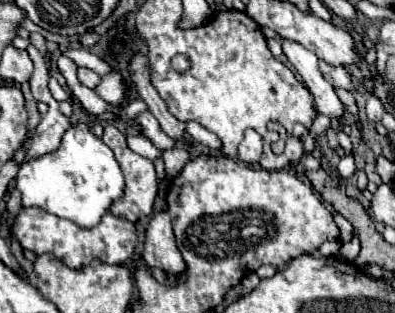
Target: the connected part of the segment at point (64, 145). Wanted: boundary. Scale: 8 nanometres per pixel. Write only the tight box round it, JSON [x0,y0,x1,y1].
[17,123,125,229]

